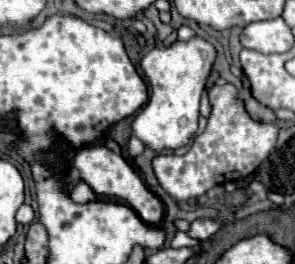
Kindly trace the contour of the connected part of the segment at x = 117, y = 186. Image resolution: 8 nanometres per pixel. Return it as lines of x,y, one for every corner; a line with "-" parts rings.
106,146
96,148
84,148
74,158
74,168
78,170
78,178
86,182
96,196
118,196
132,204
132,208
138,212
138,216
152,226
158,226
164,216
162,202
144,186
144,182
138,178
138,174
130,168
130,164
120,156
108,150

